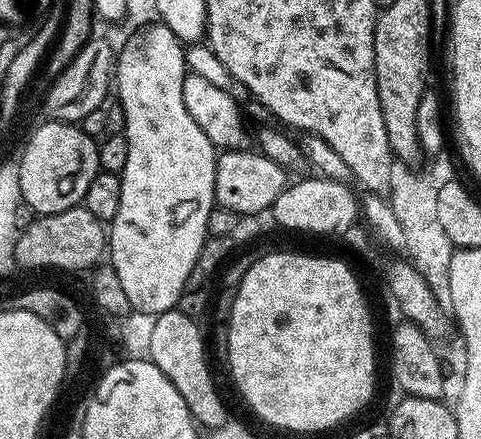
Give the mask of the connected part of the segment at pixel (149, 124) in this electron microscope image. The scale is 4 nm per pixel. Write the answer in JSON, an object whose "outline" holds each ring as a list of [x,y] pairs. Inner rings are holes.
{"outline":[[[161,21],[147,23],[144,27],[139,27],[123,43],[123,48],[118,48],[117,58],[114,60],[113,83],[117,88],[119,86],[119,95],[117,101],[124,109],[125,125],[123,134],[129,141],[129,161],[121,173],[121,209],[117,209],[117,217],[111,220],[109,224],[109,266],[120,278],[121,286],[125,289],[125,294],[131,302],[132,308],[136,312],[162,315],[164,311],[176,310],[178,299],[183,291],[187,290],[189,273],[193,273],[193,265],[197,265],[197,257],[201,253],[204,243],[209,236],[207,226],[209,225],[209,213],[215,208],[215,160],[217,158],[217,148],[211,143],[209,137],[202,131],[200,125],[193,121],[189,115],[189,110],[185,109],[184,98],[182,97],[182,81],[184,75],[188,73],[187,63],[184,59],[184,44]]]}

